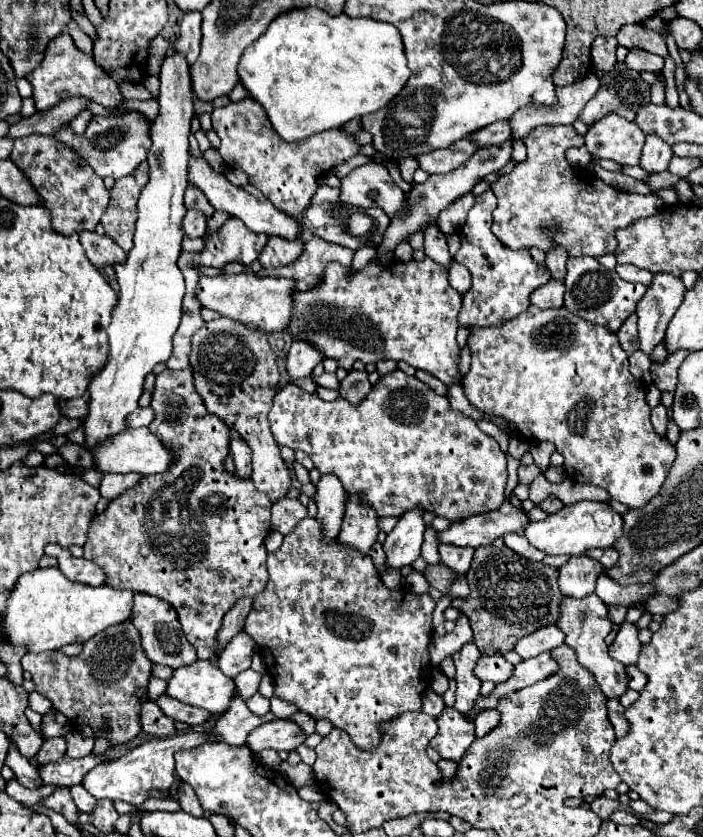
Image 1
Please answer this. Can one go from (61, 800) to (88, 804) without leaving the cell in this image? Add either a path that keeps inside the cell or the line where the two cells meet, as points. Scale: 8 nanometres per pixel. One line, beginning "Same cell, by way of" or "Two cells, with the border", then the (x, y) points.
Two cells, with the border (70, 787), (72, 798), (74, 799), (74, 802), (76, 803), (76, 806), (78, 807), (78, 810), (80, 812)

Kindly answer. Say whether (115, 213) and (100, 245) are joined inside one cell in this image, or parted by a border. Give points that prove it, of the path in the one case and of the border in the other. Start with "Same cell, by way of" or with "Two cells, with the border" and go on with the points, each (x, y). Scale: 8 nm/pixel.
Two cells, with the border (105, 235), (109, 236), (112, 240), (114, 240), (116, 244), (118, 244), (120, 248), (122, 248), (122, 250), (125, 250), (128, 253)

